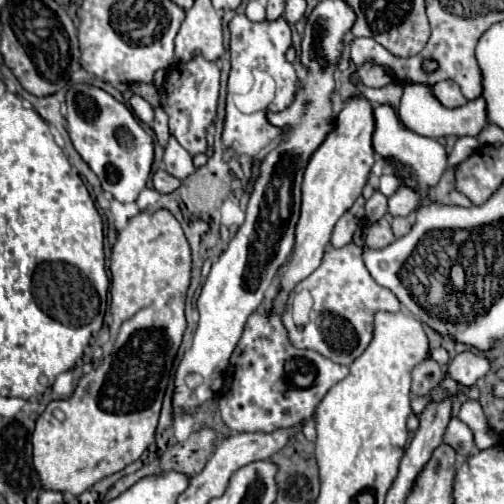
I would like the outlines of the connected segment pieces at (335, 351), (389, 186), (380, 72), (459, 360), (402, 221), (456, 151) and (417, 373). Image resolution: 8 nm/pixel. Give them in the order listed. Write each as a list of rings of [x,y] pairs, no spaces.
[[[354,243],[325,252],[321,266],[309,278],[299,282],[299,286],[311,292],[315,304],[311,310],[311,320],[303,330],[295,328],[293,316],[289,310],[281,316],[293,346],[303,348],[303,350],[315,350],[323,354],[325,358],[337,364],[345,364],[345,366],[357,360],[367,348],[367,344],[371,344],[375,312],[379,310],[399,312],[401,310],[401,302],[395,298],[395,294],[379,286],[371,278],[371,274],[367,272],[363,264],[363,250]]]
[[[383,174],[381,176],[381,184],[379,184],[379,192],[385,194],[386,197],[393,195],[393,192],[399,188],[399,184],[407,184],[407,186],[415,186],[413,180],[401,180],[393,174]]]
[[[371,64],[357,68],[357,72],[353,74],[353,78],[359,78],[359,80],[361,80],[365,86],[369,86],[369,88],[385,88],[385,86],[391,82],[391,78],[389,78],[389,74],[385,72],[385,68],[381,68],[381,66],[371,66]]]
[[[463,352],[449,364],[449,376],[463,388],[469,388],[487,372],[489,372],[489,360],[473,352]]]
[[[393,218],[391,220],[391,228],[393,228],[393,234],[397,238],[401,238],[401,236],[405,236],[411,230],[411,222],[407,218]]]
[[[471,136],[459,138],[455,148],[453,148],[453,152],[451,152],[451,156],[449,156],[449,166],[453,168],[453,166],[461,164],[467,156],[471,156],[471,152],[475,152],[475,148],[479,148],[477,138],[471,138]]]
[[[425,358],[421,364],[413,368],[413,386],[411,392],[413,396],[423,396],[429,394],[435,386],[441,382],[441,368],[435,360]]]

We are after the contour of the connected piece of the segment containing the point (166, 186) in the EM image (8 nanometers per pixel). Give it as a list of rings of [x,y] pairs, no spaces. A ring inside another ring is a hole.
[[[159,170],[153,174],[153,186],[159,194],[171,194],[179,188],[179,184],[181,184],[181,180],[169,176],[165,170]]]

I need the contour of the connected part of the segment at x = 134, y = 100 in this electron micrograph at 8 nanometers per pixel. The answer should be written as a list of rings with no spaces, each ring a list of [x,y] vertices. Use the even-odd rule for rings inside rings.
[[[131,96],[129,104],[131,104],[133,112],[139,116],[141,122],[145,122],[145,124],[151,124],[153,122],[153,108],[141,96]]]

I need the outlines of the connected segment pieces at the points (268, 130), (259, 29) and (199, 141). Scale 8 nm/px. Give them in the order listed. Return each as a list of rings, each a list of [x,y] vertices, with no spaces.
[[[231,94],[227,98],[227,116],[225,116],[225,128],[223,128],[223,144],[241,158],[245,168],[245,182],[251,176],[251,158],[267,146],[271,140],[279,136],[279,128],[271,126],[265,118],[265,112],[253,112],[243,114],[237,110]]]
[[[237,14],[229,22],[231,32],[231,76],[235,78],[235,70],[263,70],[273,76],[277,84],[277,96],[273,98],[275,110],[283,110],[293,102],[297,90],[297,76],[291,64],[285,60],[285,50],[291,46],[291,30],[283,18],[275,22],[251,22],[245,14]]]
[[[195,56],[189,62],[179,62],[167,72],[167,80],[161,92],[161,106],[169,114],[169,128],[177,142],[191,154],[205,154],[207,150],[207,128],[217,118],[217,98],[219,98],[219,78],[221,68],[215,62]]]

